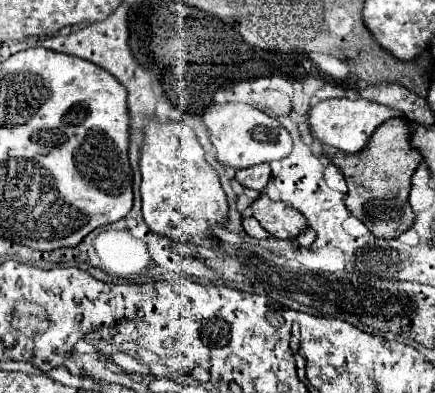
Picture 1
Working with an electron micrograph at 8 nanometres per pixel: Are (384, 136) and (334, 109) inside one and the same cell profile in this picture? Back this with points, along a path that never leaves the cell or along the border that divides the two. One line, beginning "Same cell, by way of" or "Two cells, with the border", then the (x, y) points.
Two cells, with the border (328, 146), (352, 154), (361, 152), (368, 145), (372, 134), (380, 124), (383, 124), (386, 120), (403, 117)

